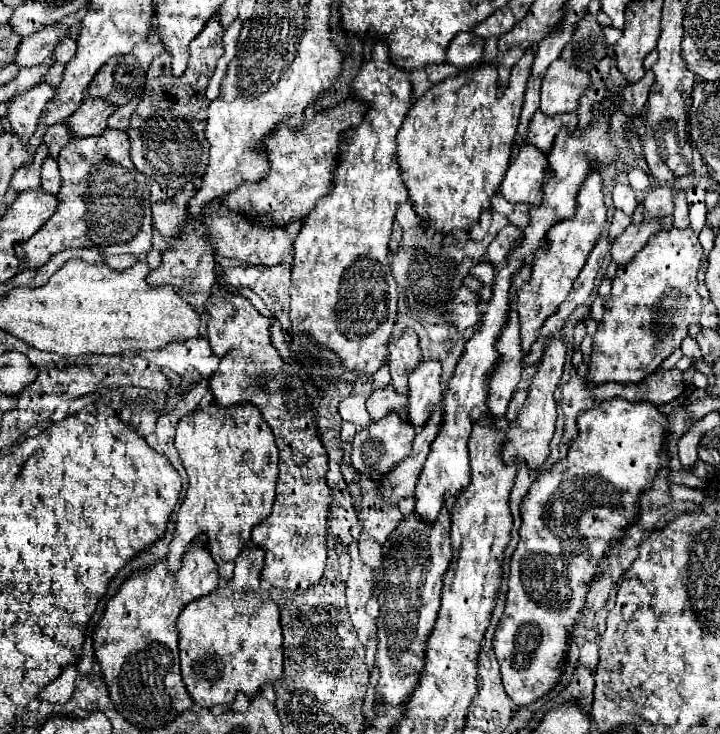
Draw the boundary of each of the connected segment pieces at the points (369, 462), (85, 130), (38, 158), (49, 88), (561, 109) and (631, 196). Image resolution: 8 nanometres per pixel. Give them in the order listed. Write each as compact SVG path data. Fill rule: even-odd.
M390 412L382 420L376 420L370 426L356 432L356 436L352 440L350 464L356 468L358 474L378 480L384 474L388 474L392 470L392 466L396 466L398 462L402 462L410 454L414 434L416 434L416 430L412 430L412 426L406 420L402 420L398 414Z
M86 96L82 106L66 122L76 138L98 136L104 132L104 128L108 128L108 116L112 116L116 108L118 106L104 102L104 98Z
M42 144L38 146L34 158L32 158L32 164L28 166L22 166L16 170L16 174L12 176L12 182L10 182L10 188L14 192L22 192L22 190L32 190L32 188L38 188L40 186L40 166L42 166L42 160L48 158L48 146Z
M42 82L36 88L32 88L24 94L18 94L8 104L8 120L14 128L14 132L18 134L20 142L24 142L24 146L36 132L38 120L40 120L42 112L46 110L46 104L54 98L54 94L56 94L56 88L48 82Z
M558 58L548 66L548 72L542 80L540 110L546 116L574 112L588 86L590 86L588 72Z
M618 184L612 194L614 194L614 206L618 210L624 210L628 216L632 216L636 208L636 192L626 184Z

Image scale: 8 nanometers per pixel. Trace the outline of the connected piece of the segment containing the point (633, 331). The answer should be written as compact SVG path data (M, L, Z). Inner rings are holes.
M672 228L662 230L654 234L646 248L632 258L632 262L618 268L614 280L612 280L612 296L604 302L604 316L598 322L598 330L594 334L592 354L588 362L588 384L606 384L606 382L618 382L618 384L638 384L648 374L656 372L676 348L680 348L680 342L688 336L688 326L698 322L700 310L702 310L702 298L696 292L696 270L700 266L702 258L702 246L698 242L698 234L692 232L692 228Z

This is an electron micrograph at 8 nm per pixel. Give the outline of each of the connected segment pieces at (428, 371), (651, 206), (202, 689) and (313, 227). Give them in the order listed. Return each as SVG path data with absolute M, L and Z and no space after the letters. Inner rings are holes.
M424 360L408 378L408 422L418 428L424 426L432 410L442 402L440 362Z
M668 186L652 188L644 198L644 220L662 218L674 212L674 192Z
M250 544L236 558L234 578L218 584L206 598L190 602L178 618L182 678L188 694L202 708L230 708L238 692L254 698L264 684L274 684L282 678L280 610L260 586L262 566L262 550ZM206 662L218 666L204 666Z
M376 42L372 60L362 64L356 76L354 96L368 102L368 112L360 128L348 130L340 146L340 162L334 172L334 188L316 202L316 208L306 216L300 234L294 240L294 268L292 268L292 328L306 334L318 348L332 350L348 372L376 374L388 362L388 340L396 322L396 280L388 262L388 242L396 210L408 200L408 190L402 180L402 170L396 160L396 134L410 110L412 84L408 72L394 66L388 58L388 46Z

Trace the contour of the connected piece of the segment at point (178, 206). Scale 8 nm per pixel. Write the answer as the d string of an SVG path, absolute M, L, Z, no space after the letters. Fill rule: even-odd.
M180 190L170 200L162 200L152 204L152 224L154 228L166 238L172 240L176 232L182 230L182 224L186 222L184 216L188 216L188 200L194 196L194 190Z

